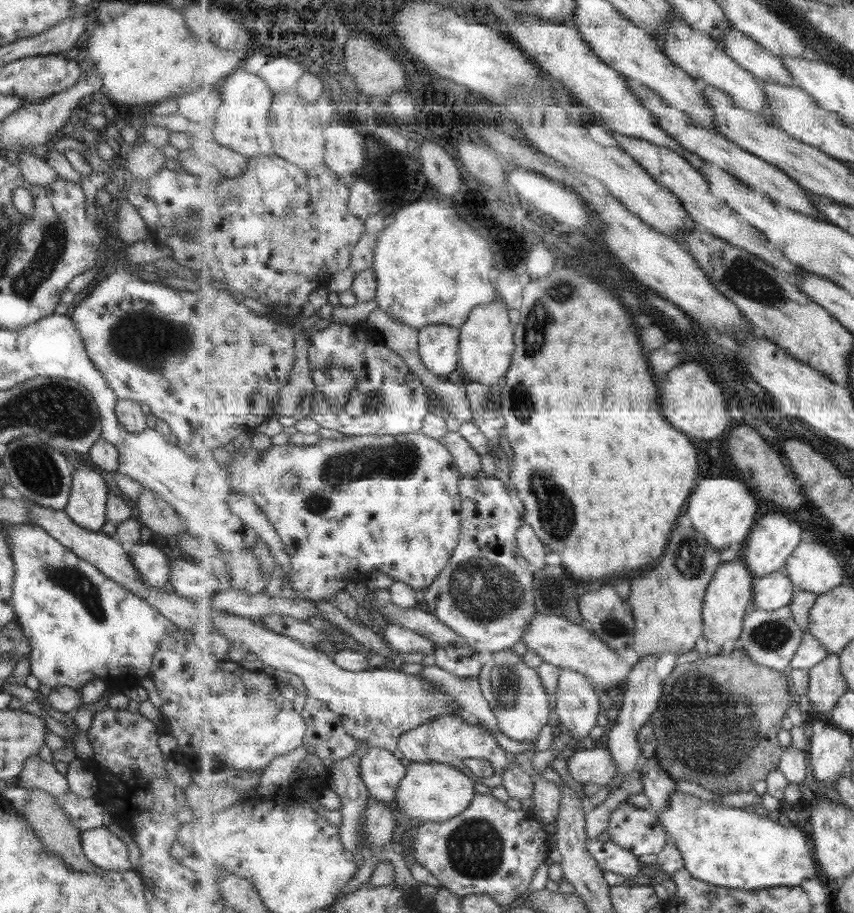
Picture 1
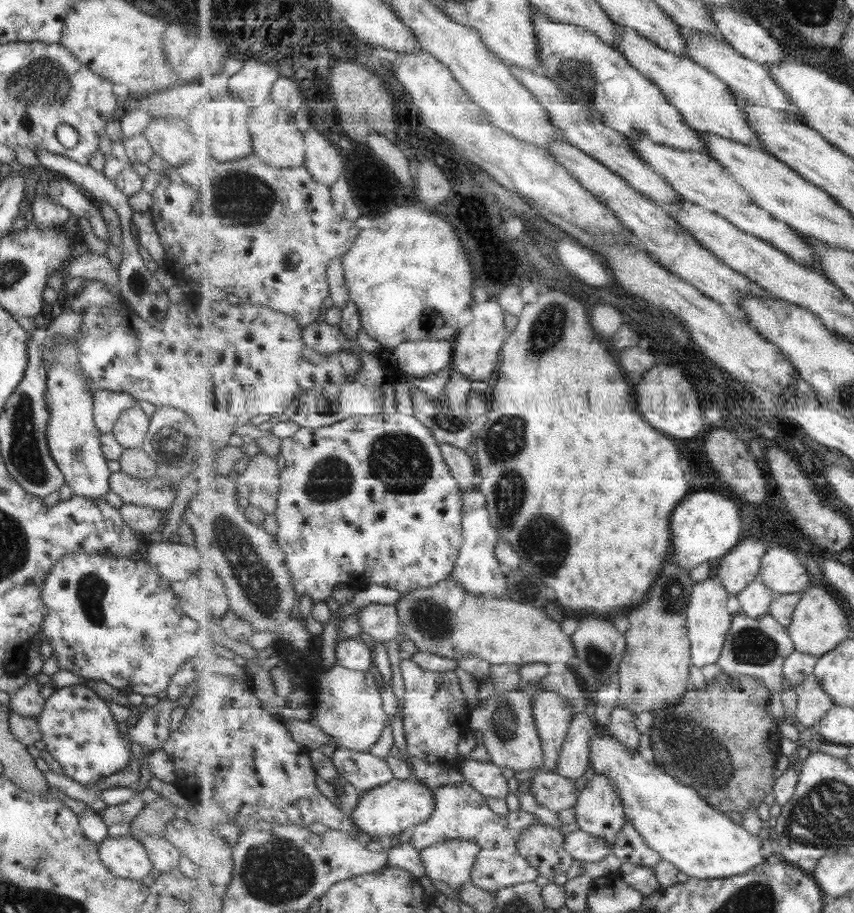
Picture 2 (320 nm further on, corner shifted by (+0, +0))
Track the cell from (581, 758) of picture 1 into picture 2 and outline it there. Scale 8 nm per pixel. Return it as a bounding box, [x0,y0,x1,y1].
[530,770,580,811]

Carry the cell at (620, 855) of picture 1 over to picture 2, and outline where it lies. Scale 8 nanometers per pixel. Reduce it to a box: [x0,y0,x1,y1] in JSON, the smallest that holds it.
[565,830,613,862]

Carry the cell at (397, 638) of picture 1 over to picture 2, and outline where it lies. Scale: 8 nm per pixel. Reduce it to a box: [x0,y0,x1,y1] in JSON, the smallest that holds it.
[358,604,402,641]

